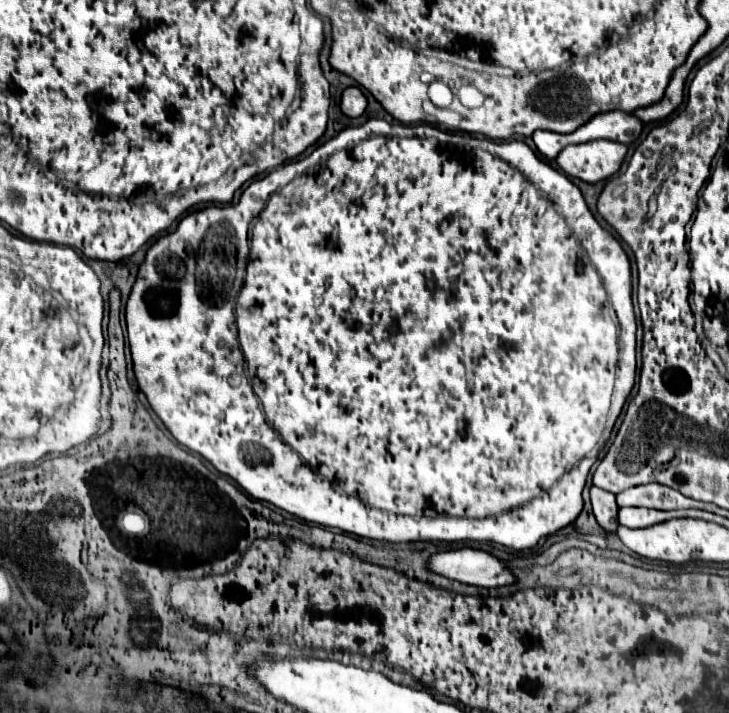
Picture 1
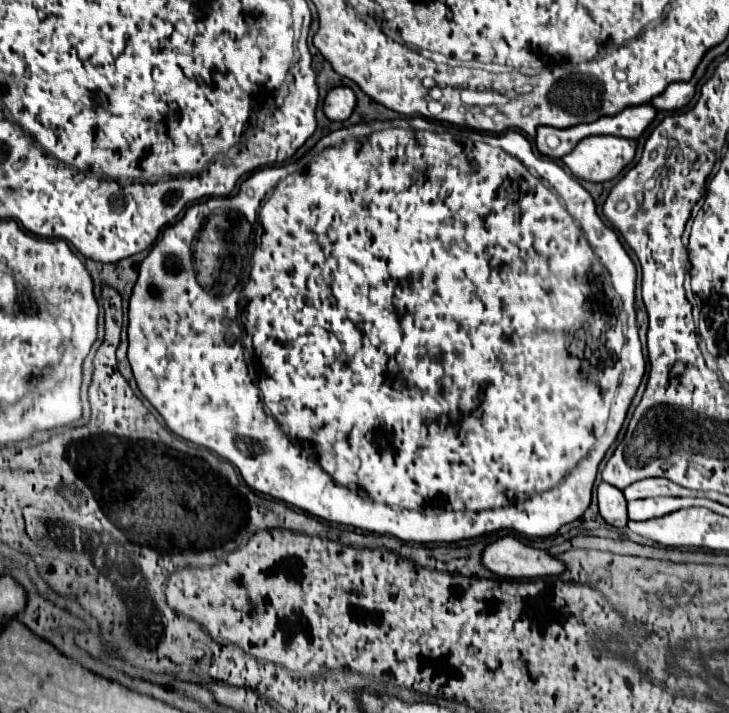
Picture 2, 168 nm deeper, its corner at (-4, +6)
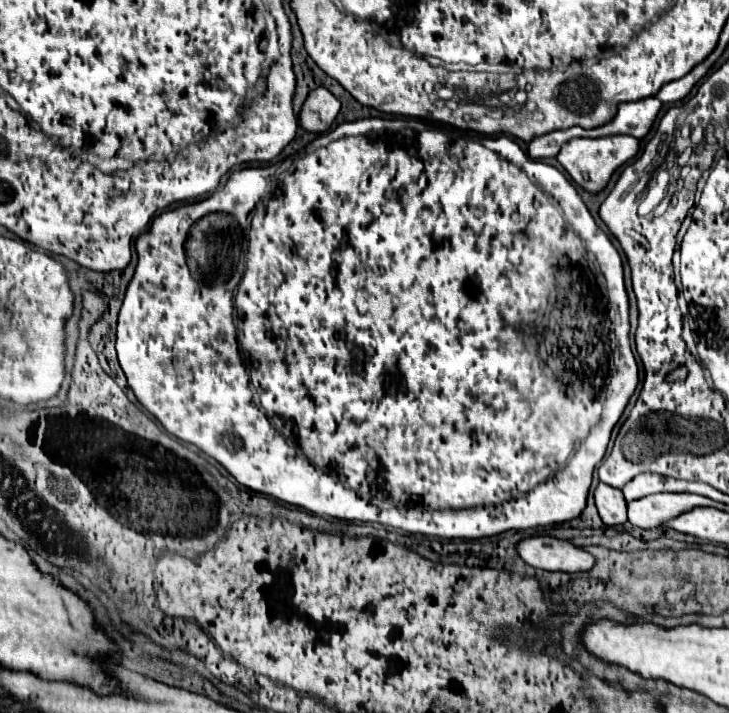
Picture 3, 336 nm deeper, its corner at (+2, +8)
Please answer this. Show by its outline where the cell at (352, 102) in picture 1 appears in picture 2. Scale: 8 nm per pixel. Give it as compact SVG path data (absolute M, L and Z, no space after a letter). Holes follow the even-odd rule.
M335 87L325 97L325 115L333 121L345 121L357 105L357 97L349 87Z

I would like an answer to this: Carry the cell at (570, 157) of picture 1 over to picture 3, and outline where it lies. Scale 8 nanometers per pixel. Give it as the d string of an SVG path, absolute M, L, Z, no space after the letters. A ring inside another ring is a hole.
M609 135L609 137L599 137L599 139L571 139L567 141L559 155L557 161L563 165L563 169L569 173L569 177L583 187L589 193L599 193L607 187L613 171L633 159L639 151L639 139L633 139L631 135Z

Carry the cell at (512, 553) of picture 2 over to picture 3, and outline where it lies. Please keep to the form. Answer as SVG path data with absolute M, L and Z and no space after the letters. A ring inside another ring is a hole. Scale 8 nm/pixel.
M539 535L523 539L517 545L517 551L525 563L545 571L587 571L595 565L595 557L583 547L573 545L571 541Z

